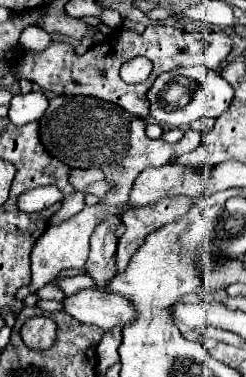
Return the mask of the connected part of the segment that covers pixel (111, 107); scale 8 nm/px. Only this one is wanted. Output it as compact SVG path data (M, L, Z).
M57 96L49 100L45 116L39 120L41 144L71 168L99 168L105 172L105 180L115 188L103 202L123 206L129 200L129 190L135 178L149 166L159 168L183 156L199 146L201 132L185 128L179 142L169 143L165 140L151 140L145 136L147 122L143 118L131 116L117 104L89 98L89 96Z

